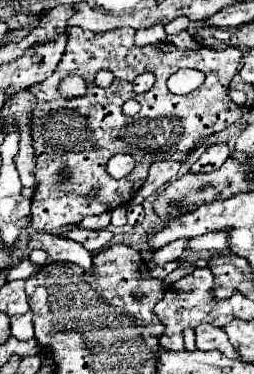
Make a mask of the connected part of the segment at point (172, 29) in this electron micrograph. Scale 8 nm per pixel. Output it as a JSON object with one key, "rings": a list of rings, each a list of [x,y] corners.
{"rings":[[[178,17],[174,21],[165,25],[165,31],[169,35],[176,35],[187,29],[190,20],[187,17]]]}

